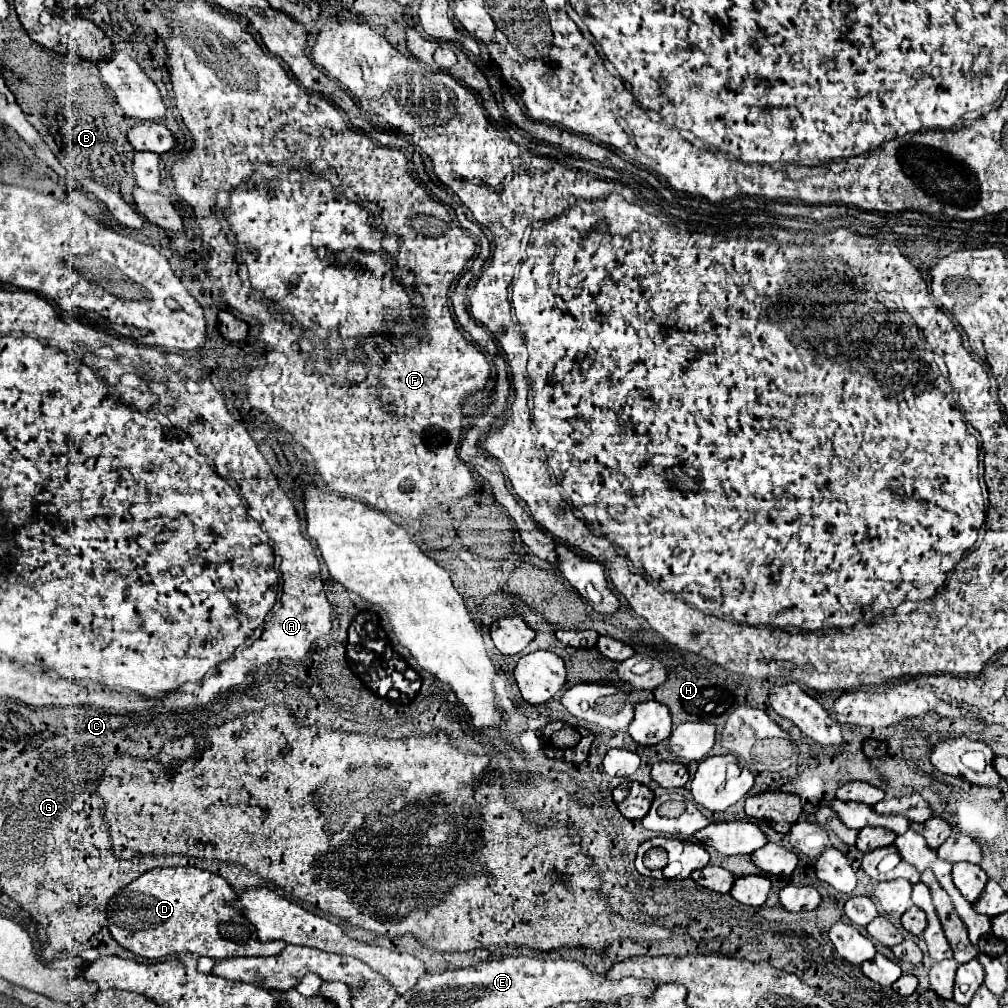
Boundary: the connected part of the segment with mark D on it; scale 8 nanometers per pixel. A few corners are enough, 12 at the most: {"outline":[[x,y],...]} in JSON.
{"outline":[[152,869],[108,905],[134,955],[268,957],[226,879]]}

